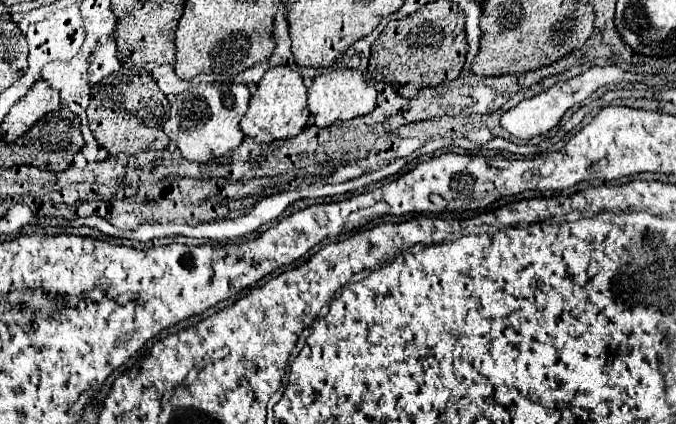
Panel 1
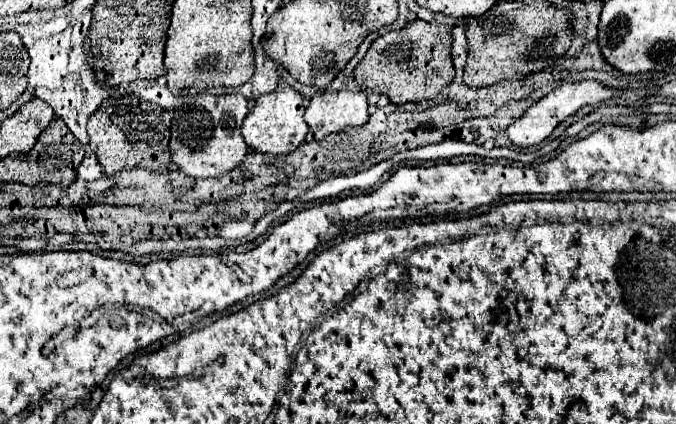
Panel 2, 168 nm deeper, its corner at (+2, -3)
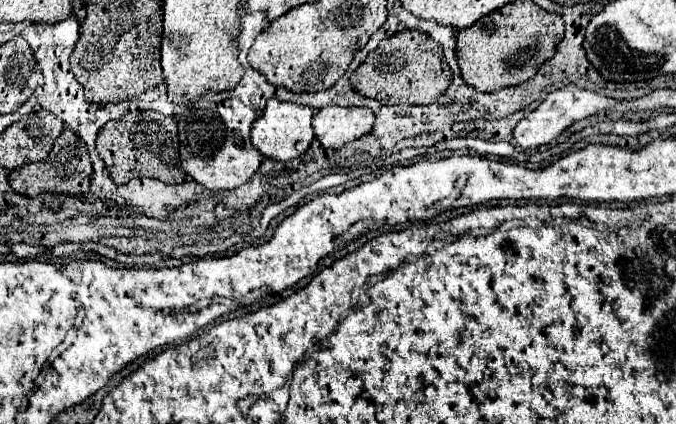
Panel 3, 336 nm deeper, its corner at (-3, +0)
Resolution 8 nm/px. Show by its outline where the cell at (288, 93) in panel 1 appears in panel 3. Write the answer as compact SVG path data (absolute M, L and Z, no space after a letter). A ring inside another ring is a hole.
M269 99L263 115L259 119L255 119L255 123L253 123L251 141L261 151L263 157L275 159L275 161L291 161L295 157L303 155L315 137L313 127L311 127L311 117L313 117L311 107L301 107L295 103Z

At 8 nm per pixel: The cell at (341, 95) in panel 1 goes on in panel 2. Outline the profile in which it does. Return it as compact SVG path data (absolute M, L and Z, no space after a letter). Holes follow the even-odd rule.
M320 92L310 98L306 108L306 124L316 140L346 126L362 126L368 122L368 98L364 92Z

